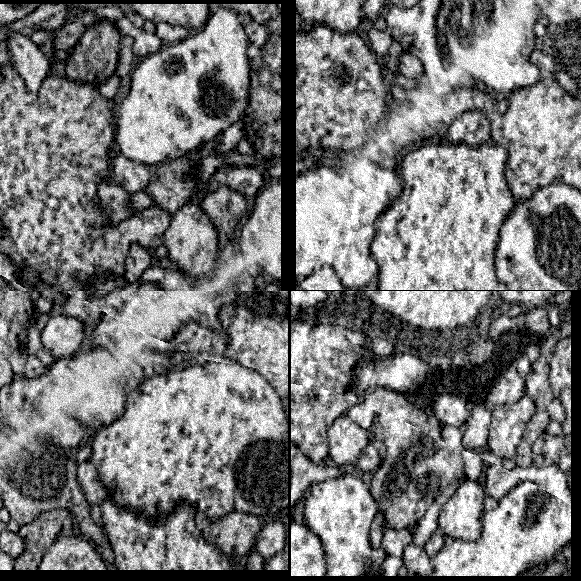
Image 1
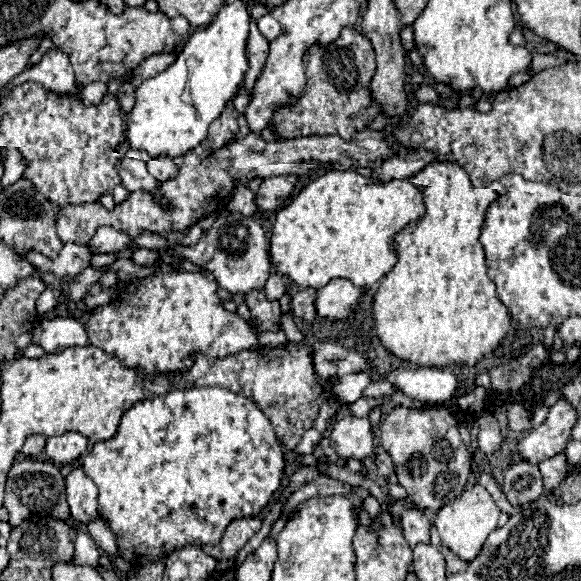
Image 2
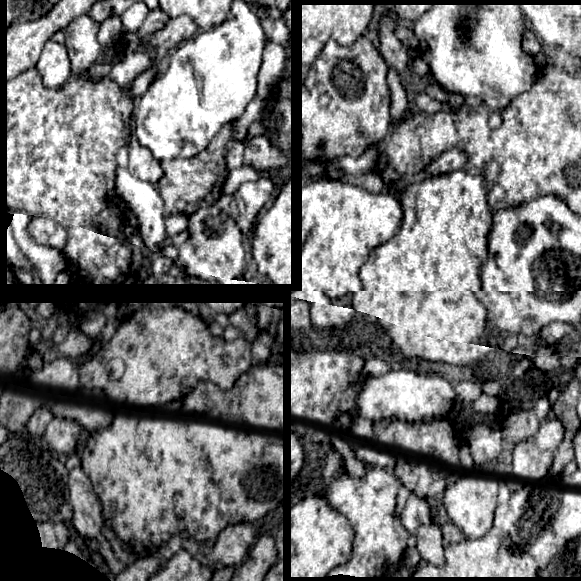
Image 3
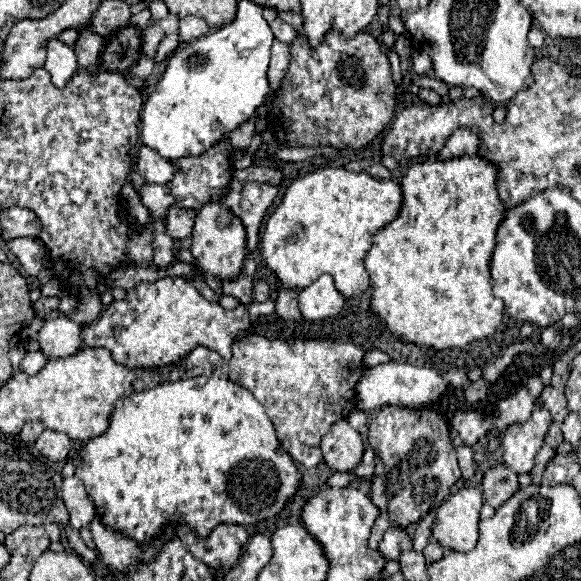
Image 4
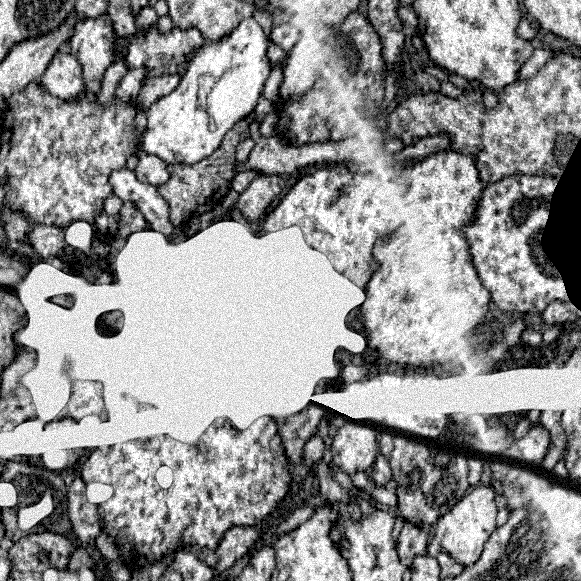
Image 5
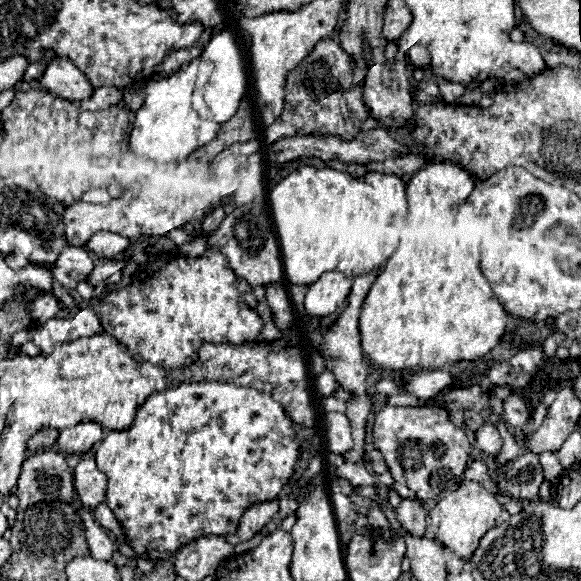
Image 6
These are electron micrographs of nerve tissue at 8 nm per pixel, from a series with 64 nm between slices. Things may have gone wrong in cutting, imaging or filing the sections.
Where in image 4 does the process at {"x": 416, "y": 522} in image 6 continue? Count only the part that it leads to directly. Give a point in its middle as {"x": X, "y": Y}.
{"x": 397, "y": 541}

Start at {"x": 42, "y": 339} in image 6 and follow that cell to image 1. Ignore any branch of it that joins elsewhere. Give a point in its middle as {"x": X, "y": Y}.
{"x": 63, "y": 336}

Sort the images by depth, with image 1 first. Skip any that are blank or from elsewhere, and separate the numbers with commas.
1, 4, 3, 5, 2, 6

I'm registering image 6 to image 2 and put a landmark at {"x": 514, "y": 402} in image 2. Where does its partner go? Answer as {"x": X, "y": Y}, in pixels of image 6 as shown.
{"x": 514, "y": 396}

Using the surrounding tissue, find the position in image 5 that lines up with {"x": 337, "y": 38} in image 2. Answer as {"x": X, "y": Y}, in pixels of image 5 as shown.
{"x": 338, "y": 24}

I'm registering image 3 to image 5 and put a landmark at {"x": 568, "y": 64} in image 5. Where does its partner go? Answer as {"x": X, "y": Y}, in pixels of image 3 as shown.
{"x": 571, "y": 78}

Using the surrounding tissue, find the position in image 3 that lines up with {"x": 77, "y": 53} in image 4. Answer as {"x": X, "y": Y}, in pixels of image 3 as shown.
{"x": 70, "y": 51}

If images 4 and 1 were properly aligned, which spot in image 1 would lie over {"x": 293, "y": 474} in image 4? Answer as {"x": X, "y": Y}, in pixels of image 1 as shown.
{"x": 298, "y": 466}

